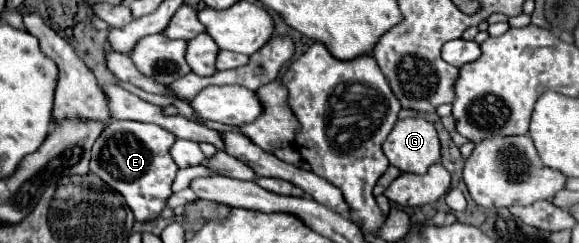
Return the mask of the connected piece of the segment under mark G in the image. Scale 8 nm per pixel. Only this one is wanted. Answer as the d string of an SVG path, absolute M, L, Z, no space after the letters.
M424 117L398 119L382 145L390 165L406 173L426 173L426 167L440 161L436 129Z

